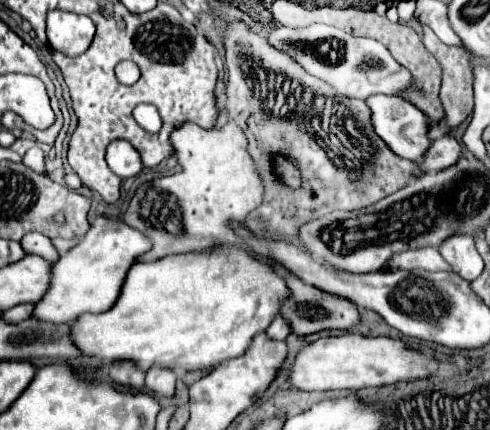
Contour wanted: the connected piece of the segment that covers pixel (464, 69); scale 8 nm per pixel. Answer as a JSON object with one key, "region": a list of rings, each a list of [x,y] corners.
{"region":[[[423,26],[423,44],[425,48],[439,60],[443,68],[443,84],[441,84],[441,102],[447,112],[447,126],[457,128],[467,116],[473,114],[473,70],[471,70],[471,54],[463,48],[443,44],[427,26]]]}

